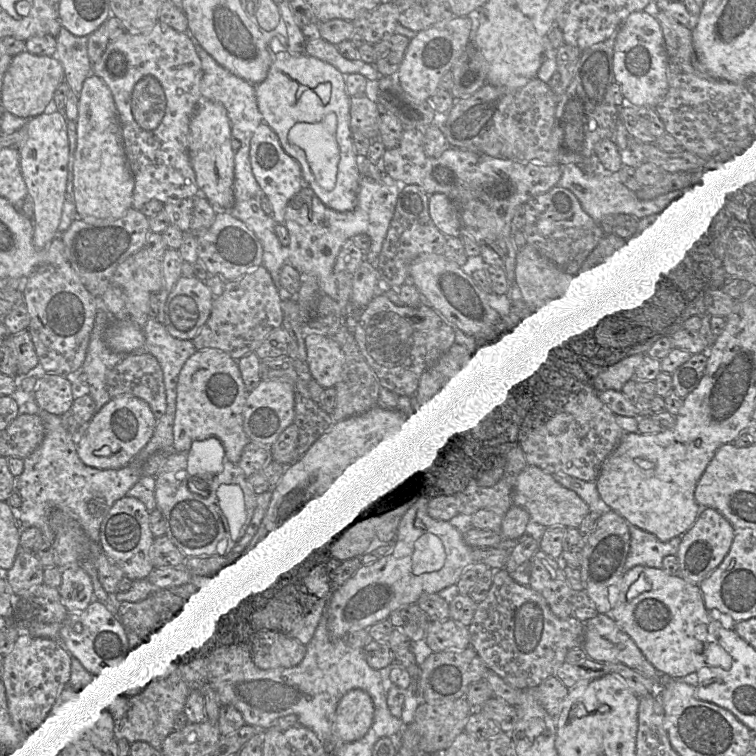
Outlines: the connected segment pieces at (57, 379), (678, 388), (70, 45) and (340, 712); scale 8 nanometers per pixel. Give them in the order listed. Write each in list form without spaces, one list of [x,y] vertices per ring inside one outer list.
[[[41,373],[34,391],[38,408],[55,415],[69,415],[74,402],[72,383],[54,373]]]
[[[707,351],[690,353],[690,357],[671,372],[672,390],[684,397],[696,386],[706,364]]]
[[[63,27],[56,37],[56,52],[53,57],[61,63],[65,82],[76,95],[79,95],[85,79],[93,74],[87,52],[87,41],[86,36],[74,36]]]
[[[359,688],[348,690],[339,700],[332,725],[331,743],[349,743],[362,738],[373,722],[374,706],[369,694]]]

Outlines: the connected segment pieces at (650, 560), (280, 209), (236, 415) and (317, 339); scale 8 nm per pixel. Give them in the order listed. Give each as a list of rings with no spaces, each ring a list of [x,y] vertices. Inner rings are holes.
[[[629,524],[630,550],[627,555],[623,572],[635,566],[663,568],[663,559],[676,555],[681,537],[674,537],[667,542],[661,542],[655,535]]]
[[[264,122],[258,126],[251,140],[250,161],[254,177],[271,203],[272,218],[276,223],[284,224],[288,203],[305,186],[300,164],[285,151],[278,135]]]
[[[218,348],[197,350],[178,378],[173,451],[188,453],[194,441],[216,437],[223,444],[226,458],[237,464],[250,441],[243,427],[247,394],[237,360]]]
[[[316,333],[305,336],[305,346],[313,379],[323,388],[334,387],[345,361],[342,348],[334,339]]]

